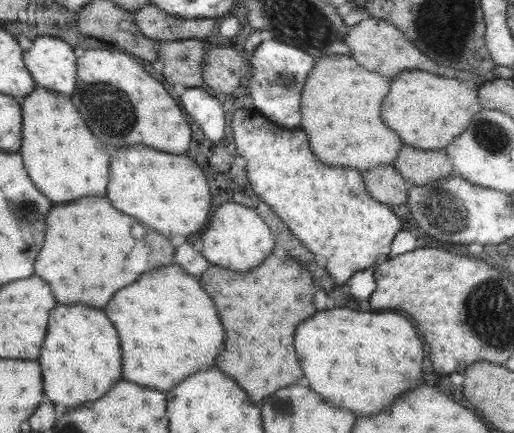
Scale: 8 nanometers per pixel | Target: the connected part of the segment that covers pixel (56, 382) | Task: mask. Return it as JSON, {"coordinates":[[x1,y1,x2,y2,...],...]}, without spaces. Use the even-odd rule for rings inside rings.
{"coordinates":[[56,305,48,313,48,331,40,349,44,395,50,403,74,409,102,397,120,380,120,349,117,331,106,314,86,305]]}

